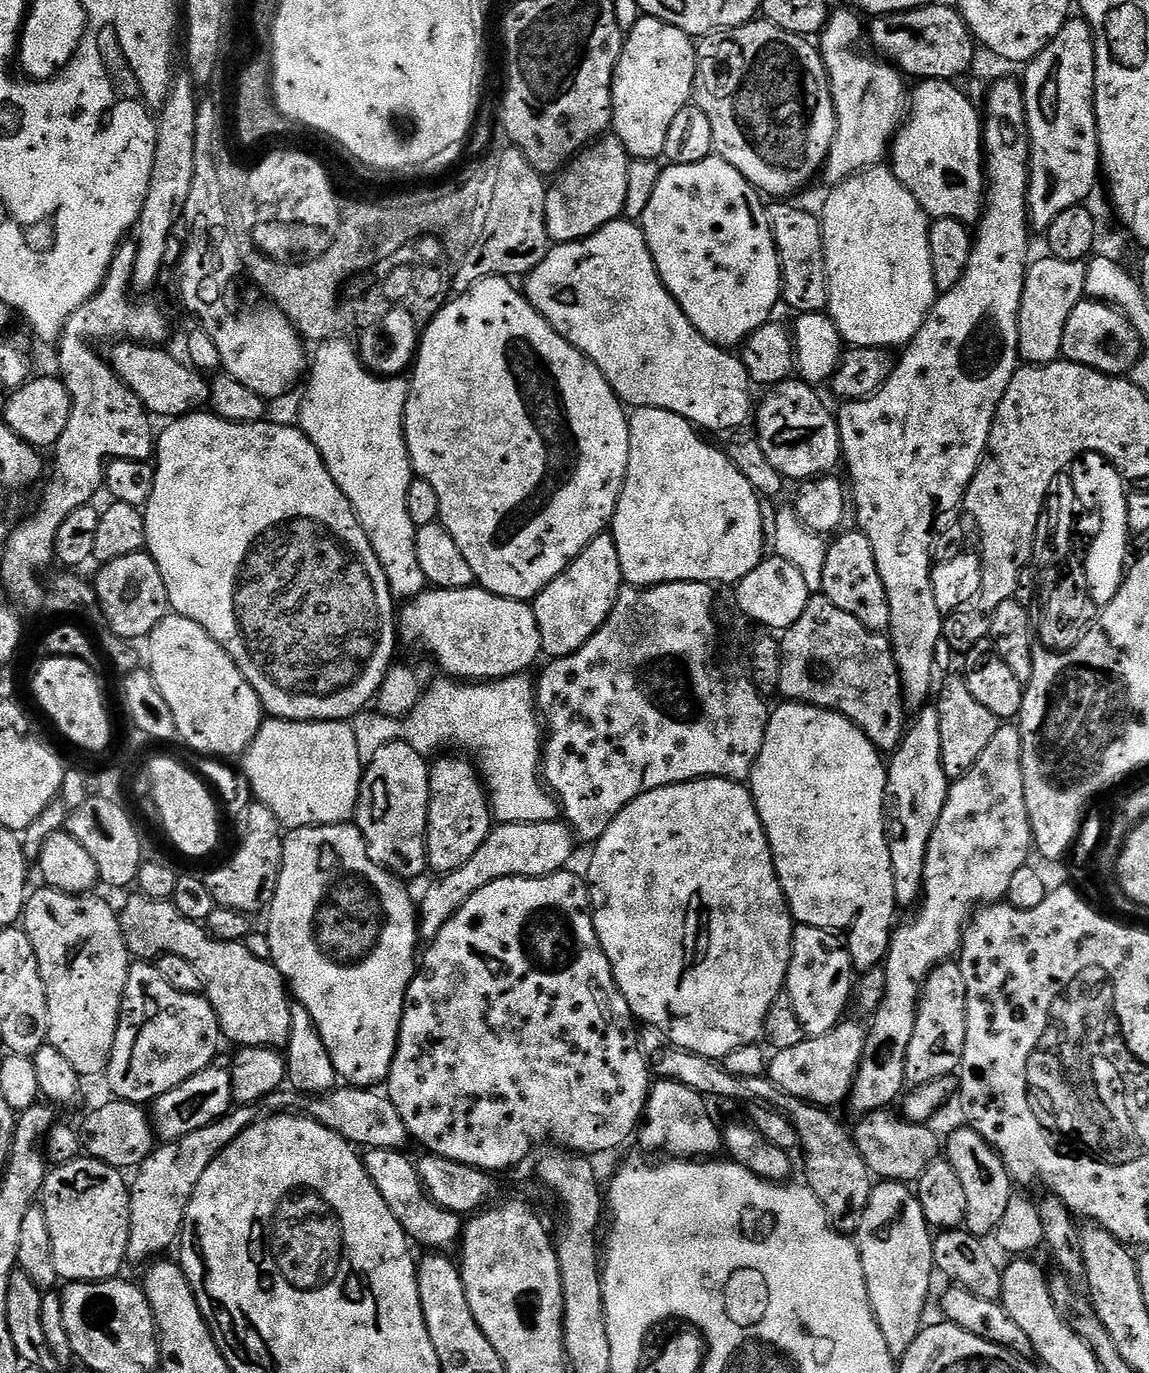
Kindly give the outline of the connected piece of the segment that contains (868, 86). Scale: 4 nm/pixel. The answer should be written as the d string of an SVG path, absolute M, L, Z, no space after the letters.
M833 11L818 36L820 57L828 72L828 85L832 87L836 111L834 142L822 169L823 179L828 179L832 186L857 172L877 167L883 161L880 159L889 155L892 137L904 123L910 103L910 88L904 85L906 80L900 69L875 55L863 56L856 49L860 35L863 32L865 35L865 25L864 28L860 25L861 17L855 11L843 11Z

